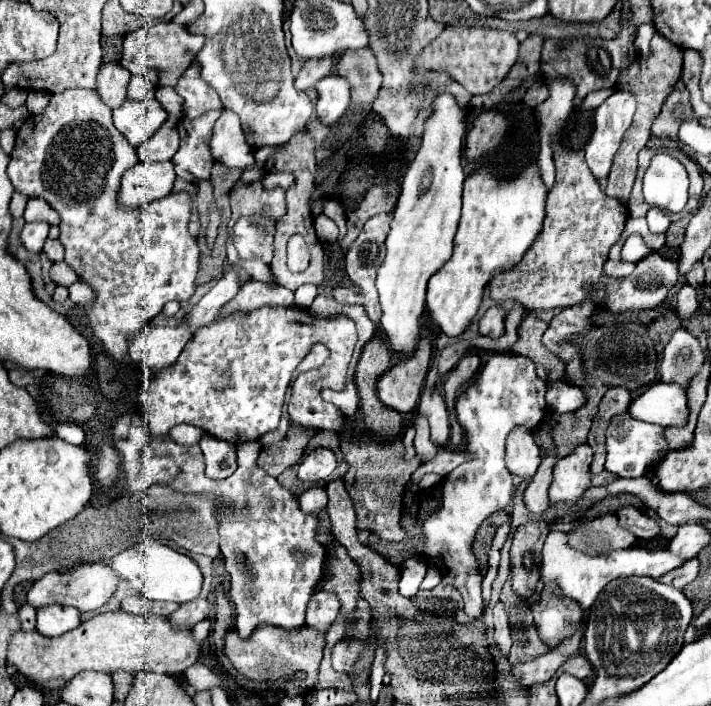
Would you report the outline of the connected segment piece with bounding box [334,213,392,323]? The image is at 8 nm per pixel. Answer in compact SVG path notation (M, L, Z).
M380 213L376 217L372 217L362 233L358 235L358 239L352 243L352 247L346 251L344 255L344 265L346 265L346 273L350 277L350 281L354 283L354 287L340 287L340 289L334 289L334 299L338 303L344 303L344 305L362 305L368 313L368 317L378 323L380 321L380 303L378 303L378 293L376 293L376 285L374 285L374 279L376 279L376 271L378 267L382 265L384 261L384 239L388 235L388 229L390 229L390 221L392 221L392 215L390 213Z

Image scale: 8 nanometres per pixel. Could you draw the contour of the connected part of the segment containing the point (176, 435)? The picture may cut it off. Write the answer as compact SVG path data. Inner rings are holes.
M182 425L182 427L176 427L174 431L170 431L170 437L180 445L196 445L202 437L202 431L194 425Z

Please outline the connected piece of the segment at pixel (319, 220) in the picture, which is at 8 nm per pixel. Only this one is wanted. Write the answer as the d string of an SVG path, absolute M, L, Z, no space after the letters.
M326 215L314 217L314 229L316 229L316 235L320 241L336 241L336 237L338 237L336 223L332 219L328 219Z

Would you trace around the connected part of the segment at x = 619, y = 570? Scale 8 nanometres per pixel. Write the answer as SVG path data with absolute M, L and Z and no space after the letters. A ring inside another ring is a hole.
M554 529L554 531L548 533L548 537L544 541L540 581L542 583L556 581L566 597L576 599L582 609L588 609L596 601L598 593L614 579L626 579L626 577L632 577L632 575L644 575L644 577L658 579L658 577L666 575L668 571L674 571L676 567L682 567L686 561L688 559L682 559L682 557L670 553L668 549L650 551L650 549L644 549L644 547L618 549L618 551L612 551L608 555L590 557L590 555L580 553L580 551L576 551L568 545L568 533L566 531L556 531Z

